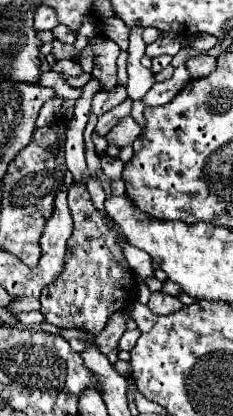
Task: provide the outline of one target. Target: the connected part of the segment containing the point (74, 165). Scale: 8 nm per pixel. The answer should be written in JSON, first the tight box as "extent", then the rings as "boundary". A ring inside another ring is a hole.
{"extent":[65,79,101,183],"boundary":[[[91,79],[85,87],[81,87],[81,97],[75,101],[75,115],[73,119],[67,123],[67,143],[65,143],[65,151],[67,151],[67,169],[73,173],[75,183],[83,181],[85,177],[85,143],[83,143],[83,129],[87,125],[89,113],[91,113],[91,99],[93,93],[97,93],[101,89],[97,79]]]}

